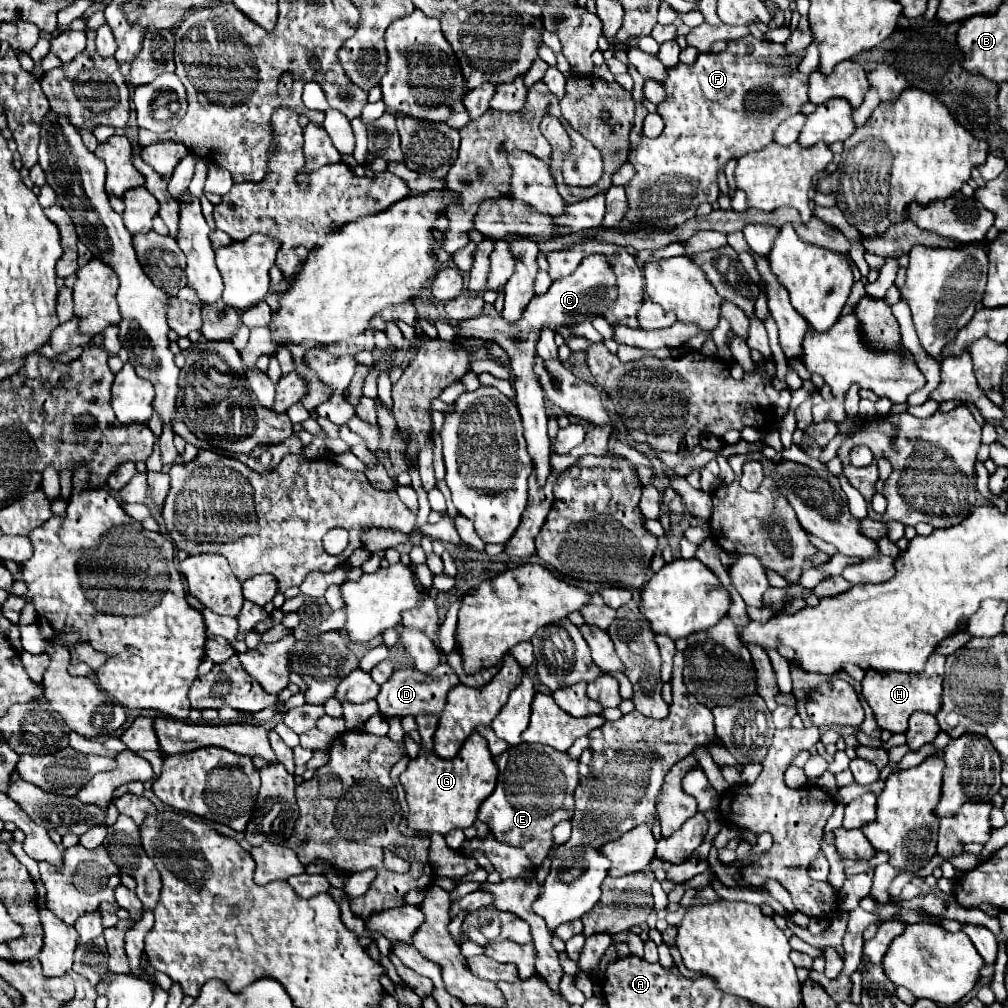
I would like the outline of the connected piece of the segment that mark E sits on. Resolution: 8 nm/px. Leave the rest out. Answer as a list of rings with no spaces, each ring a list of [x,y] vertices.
[[[521,742],[495,756],[495,764],[499,768],[497,788],[481,804],[477,818],[489,826],[495,840],[523,848],[537,866],[537,862],[547,858],[547,850],[553,844],[553,826],[573,816],[573,790],[579,784],[579,762],[571,760],[567,752]]]

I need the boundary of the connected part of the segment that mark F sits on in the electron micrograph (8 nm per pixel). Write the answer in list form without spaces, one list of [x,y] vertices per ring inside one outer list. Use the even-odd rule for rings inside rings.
[[[745,36],[739,40],[731,40],[721,54],[699,54],[695,64],[683,64],[667,70],[665,80],[665,100],[657,104],[657,114],[665,122],[665,130],[657,138],[643,135],[641,144],[631,148],[627,162],[635,168],[635,178],[625,184],[625,194],[629,200],[629,210],[623,216],[623,228],[631,230],[633,224],[645,224],[645,228],[657,228],[661,232],[669,232],[675,226],[687,222],[695,216],[695,210],[701,202],[713,204],[719,196],[717,186],[717,170],[721,170],[731,158],[745,156],[749,152],[757,152],[773,140],[773,130],[789,118],[797,114],[799,108],[807,102],[807,86],[809,78],[799,70],[785,74],[785,68],[795,58],[783,56],[783,44],[771,44],[765,40],[757,40],[753,36]],[[661,178],[691,178],[691,180],[661,180]]]

